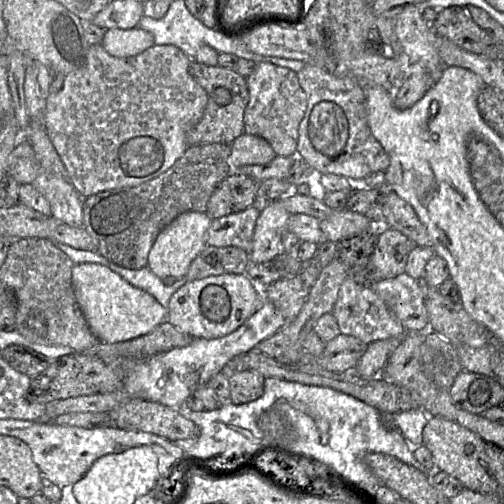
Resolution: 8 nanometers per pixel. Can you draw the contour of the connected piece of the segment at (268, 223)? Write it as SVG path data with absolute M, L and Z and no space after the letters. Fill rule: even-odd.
M279 200L270 202L261 210L249 253L250 263L265 263L281 253L289 218L290 214Z

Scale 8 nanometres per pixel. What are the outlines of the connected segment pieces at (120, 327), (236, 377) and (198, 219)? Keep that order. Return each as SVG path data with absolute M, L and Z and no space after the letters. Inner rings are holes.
M76 264L72 284L77 303L92 333L99 341L128 341L153 331L167 319L167 308L152 295L130 285L107 267L99 264Z
M239 370L228 375L230 401L243 404L254 401L264 393L265 377L252 370Z
M186 212L179 215L158 235L151 248L147 267L160 279L184 277L192 261L206 247L206 233L212 222L212 218L203 212Z

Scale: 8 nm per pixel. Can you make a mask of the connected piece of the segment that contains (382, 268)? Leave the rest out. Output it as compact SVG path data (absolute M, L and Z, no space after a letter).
M386 226L380 227L370 262L379 273L379 278L389 279L405 273L414 246L415 243L402 232Z

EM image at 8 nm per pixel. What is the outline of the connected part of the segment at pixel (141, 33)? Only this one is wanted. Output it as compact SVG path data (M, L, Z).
M139 27L132 29L108 29L105 32L103 48L112 56L127 58L136 56L155 45L153 35Z

